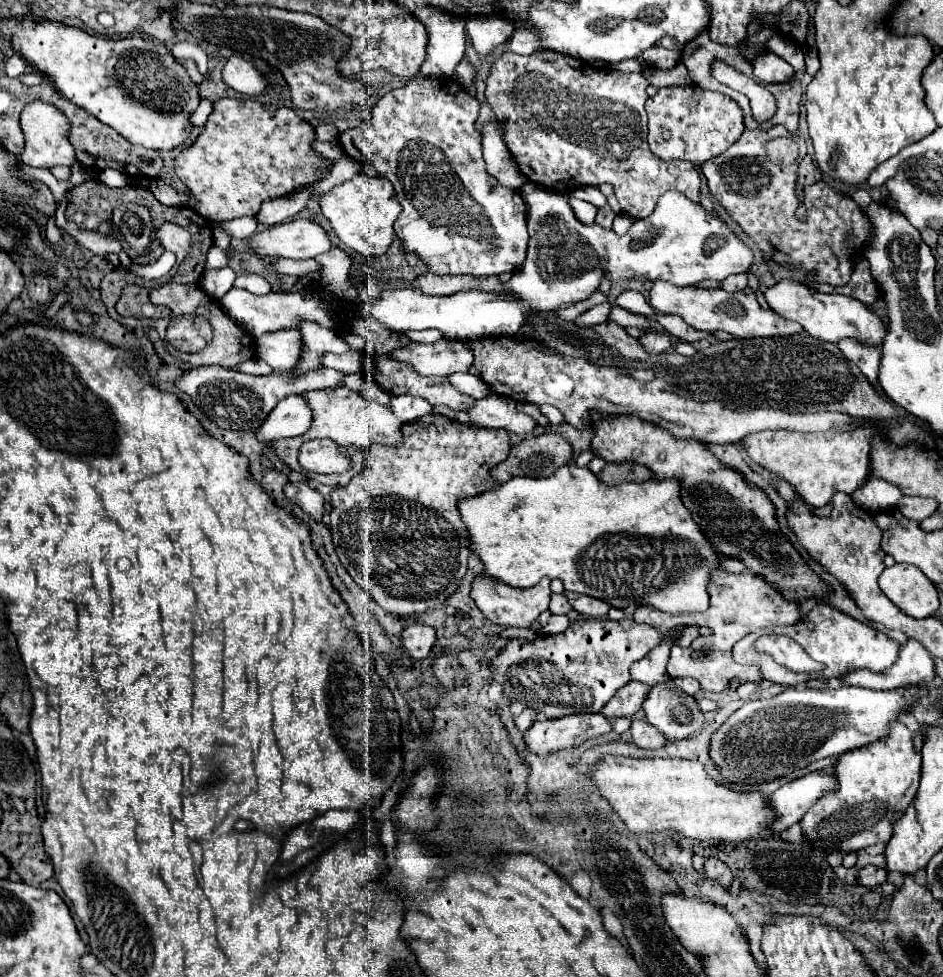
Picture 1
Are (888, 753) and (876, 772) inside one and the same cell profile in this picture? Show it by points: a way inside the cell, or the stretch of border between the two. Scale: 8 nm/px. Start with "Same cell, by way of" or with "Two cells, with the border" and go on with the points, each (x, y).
Same cell, by way of (873, 770)

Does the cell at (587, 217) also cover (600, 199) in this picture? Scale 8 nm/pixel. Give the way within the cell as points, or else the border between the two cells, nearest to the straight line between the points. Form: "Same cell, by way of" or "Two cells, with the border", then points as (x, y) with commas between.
Two cells, with the border (570, 196), (576, 197), (577, 199), (583, 201), (588, 201), (589, 203), (592, 203), (593, 205), (595, 205), (595, 207), (598, 208)

